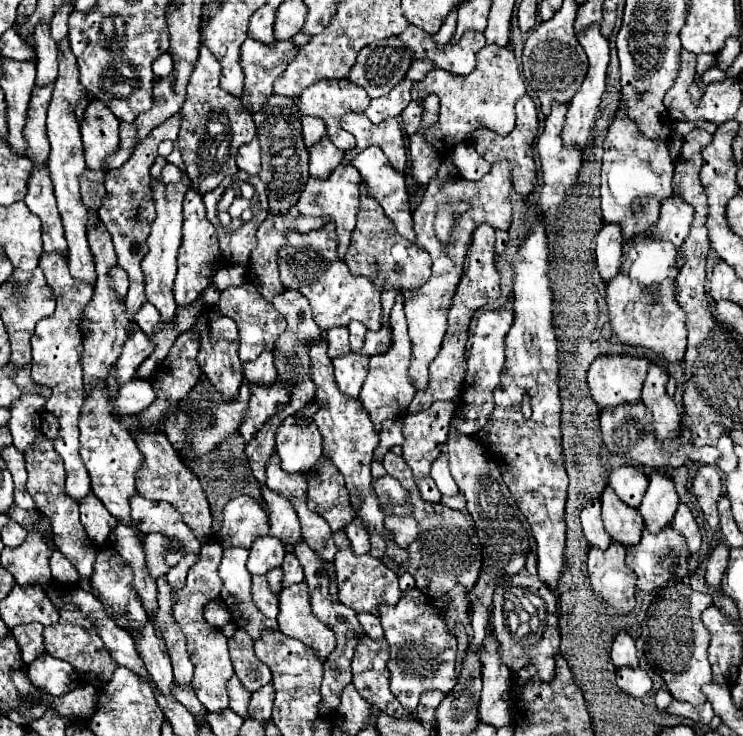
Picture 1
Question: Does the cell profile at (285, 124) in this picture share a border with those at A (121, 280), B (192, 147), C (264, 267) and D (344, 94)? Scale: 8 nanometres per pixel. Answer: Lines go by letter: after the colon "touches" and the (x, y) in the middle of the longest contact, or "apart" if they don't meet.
A: apart
B: touches (255, 126)
C: touches (283, 211)
D: touches (297, 108)

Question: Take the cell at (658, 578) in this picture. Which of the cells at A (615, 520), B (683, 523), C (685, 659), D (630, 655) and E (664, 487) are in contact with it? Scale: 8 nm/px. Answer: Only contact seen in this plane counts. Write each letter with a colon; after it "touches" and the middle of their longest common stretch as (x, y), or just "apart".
A: touches (639, 540)
B: touches (682, 539)
C: touches (664, 584)
D: apart
E: touches (659, 531)

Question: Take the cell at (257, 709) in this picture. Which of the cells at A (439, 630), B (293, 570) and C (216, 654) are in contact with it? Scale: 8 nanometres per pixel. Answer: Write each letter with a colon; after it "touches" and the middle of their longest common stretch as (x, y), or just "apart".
A: apart
B: apart
C: apart

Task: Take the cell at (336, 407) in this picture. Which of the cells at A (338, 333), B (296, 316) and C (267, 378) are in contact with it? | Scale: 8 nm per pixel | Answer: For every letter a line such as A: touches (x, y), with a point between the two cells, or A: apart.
A: touches (326, 348)
B: touches (311, 368)
C: apart

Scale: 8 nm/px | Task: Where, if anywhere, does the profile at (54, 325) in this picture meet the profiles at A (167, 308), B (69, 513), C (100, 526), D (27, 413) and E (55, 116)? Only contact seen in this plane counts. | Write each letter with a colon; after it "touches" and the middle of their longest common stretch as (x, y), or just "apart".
A: apart
B: touches (64, 472)
C: touches (85, 499)
D: touches (48, 398)
E: touches (73, 275)

